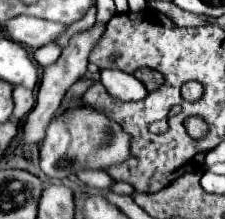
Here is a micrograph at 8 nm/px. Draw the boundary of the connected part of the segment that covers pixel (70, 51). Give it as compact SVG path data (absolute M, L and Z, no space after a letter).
M96 22L92 28L74 34L74 36L70 38L68 46L62 50L58 62L54 62L52 66L44 68L44 72L42 72L42 82L40 82L40 88L38 88L38 102L36 102L34 110L32 110L32 112L26 116L26 120L24 120L24 128L26 128L26 130L24 130L22 142L34 144L34 142L40 142L40 140L44 138L44 130L46 130L46 126L50 124L54 112L60 108L60 102L62 102L66 90L68 90L78 78L82 78L82 76L86 74L88 54L94 50L94 46L98 44L98 38L104 34L104 30L106 30L106 24Z

